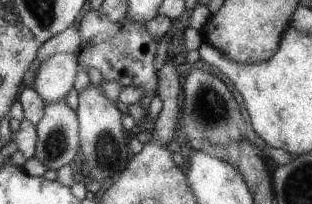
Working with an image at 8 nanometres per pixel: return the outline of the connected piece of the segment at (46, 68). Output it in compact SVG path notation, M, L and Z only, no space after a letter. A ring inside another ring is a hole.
M70 52L51 55L43 61L43 65L39 65L33 85L45 104L67 99L74 87L77 67L76 55Z

